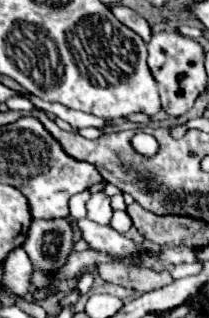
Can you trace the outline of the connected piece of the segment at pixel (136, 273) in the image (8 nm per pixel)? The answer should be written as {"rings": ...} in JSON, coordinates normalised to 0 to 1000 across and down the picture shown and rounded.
{"rings":[[[579,824],[464,830],[464,855],[502,887],[636,906],[665,925],[780,906],[828,887],[809,855],[722,855],[713,843],[646,843],[646,830],[579,830]]]}

